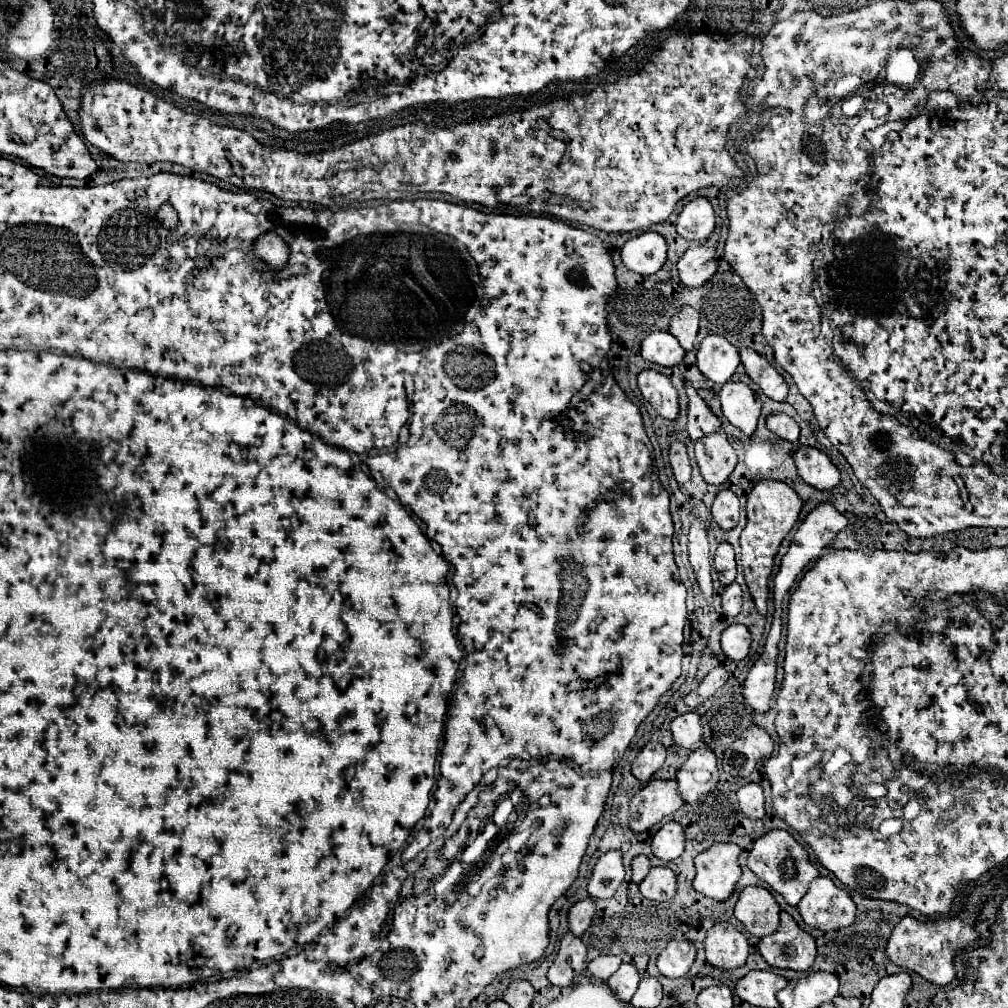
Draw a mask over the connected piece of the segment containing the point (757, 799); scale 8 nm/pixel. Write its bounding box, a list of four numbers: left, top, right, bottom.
[738,783,764,819]

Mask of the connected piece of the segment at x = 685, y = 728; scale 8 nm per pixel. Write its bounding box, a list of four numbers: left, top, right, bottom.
[670,711,702,747]

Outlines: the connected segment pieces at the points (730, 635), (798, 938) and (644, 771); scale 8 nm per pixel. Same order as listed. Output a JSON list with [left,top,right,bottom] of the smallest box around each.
[[722,625,750,661],[758,911,816,971],[632,741,666,783]]

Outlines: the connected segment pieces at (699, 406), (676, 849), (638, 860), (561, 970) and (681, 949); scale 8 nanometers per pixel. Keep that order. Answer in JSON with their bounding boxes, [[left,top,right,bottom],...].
[[686,385,720,439],[652,821,684,861],[632,855,650,883],[548,933,586,987],[658,941,696,977]]

